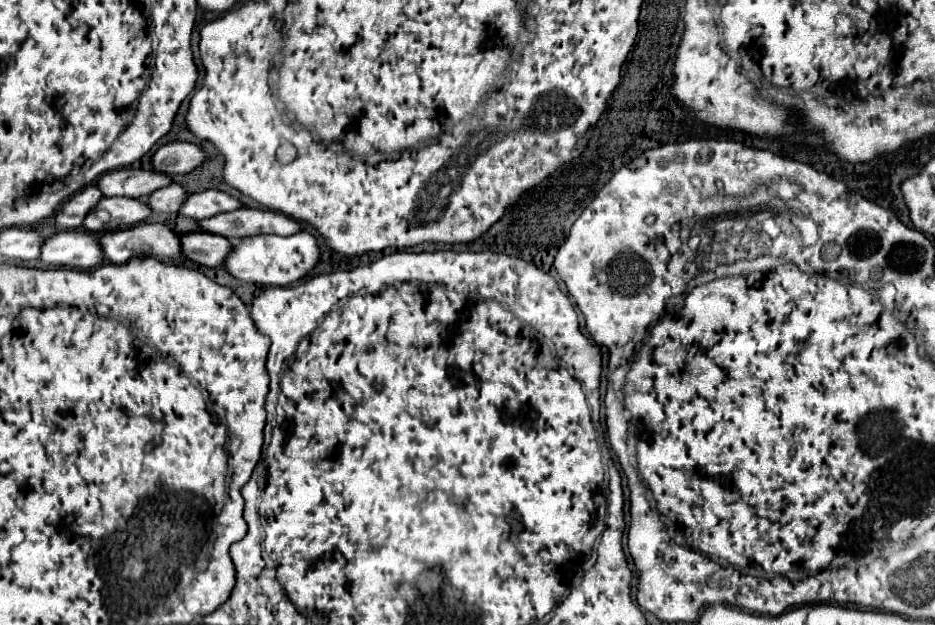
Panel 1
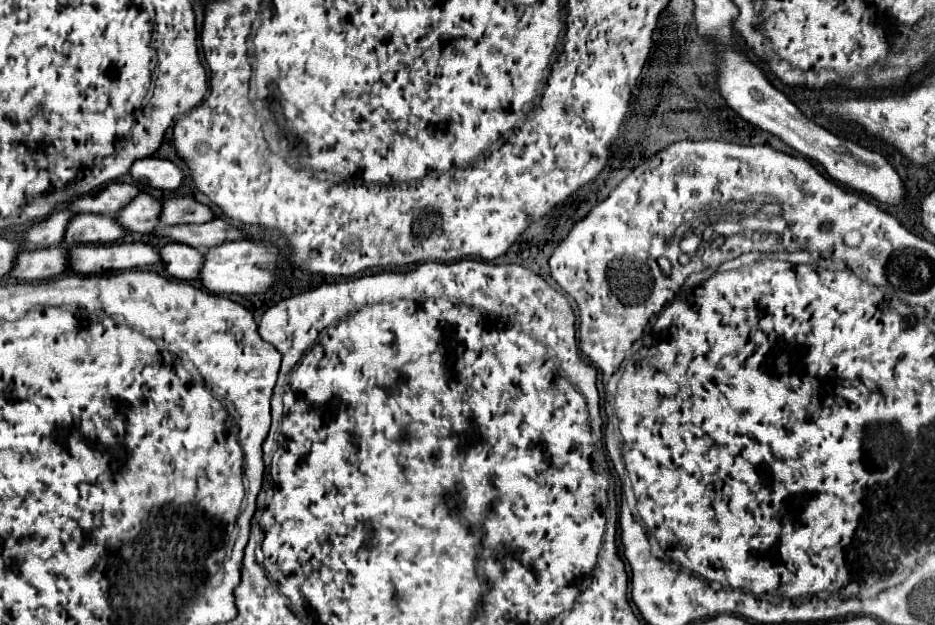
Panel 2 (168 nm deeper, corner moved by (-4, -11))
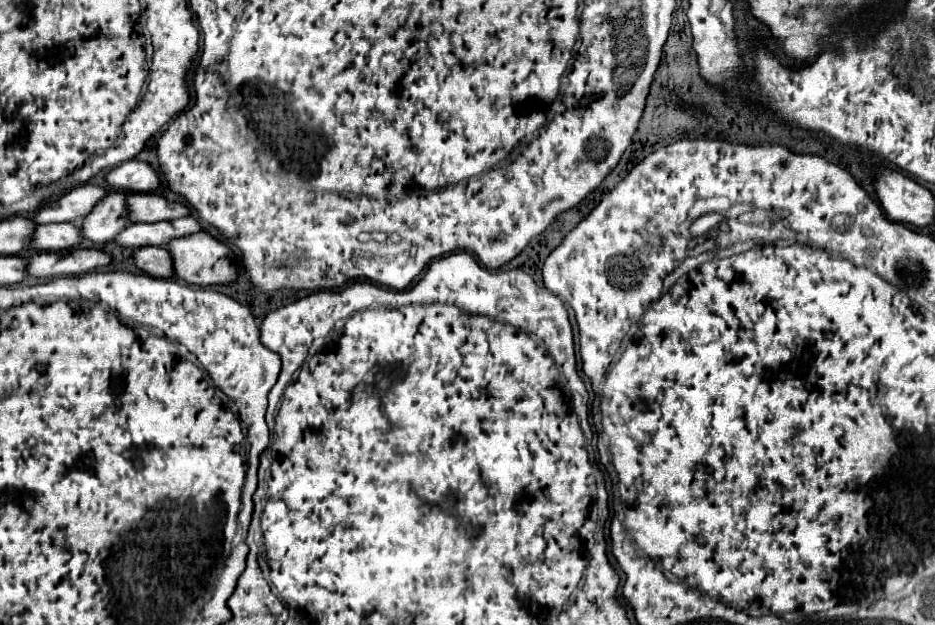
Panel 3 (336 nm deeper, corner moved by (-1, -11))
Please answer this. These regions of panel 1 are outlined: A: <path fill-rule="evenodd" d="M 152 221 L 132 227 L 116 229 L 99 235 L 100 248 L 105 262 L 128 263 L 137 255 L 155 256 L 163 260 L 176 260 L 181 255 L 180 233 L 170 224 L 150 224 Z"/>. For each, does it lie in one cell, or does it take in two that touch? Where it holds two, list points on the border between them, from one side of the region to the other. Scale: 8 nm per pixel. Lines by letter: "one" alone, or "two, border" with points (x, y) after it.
A: one

